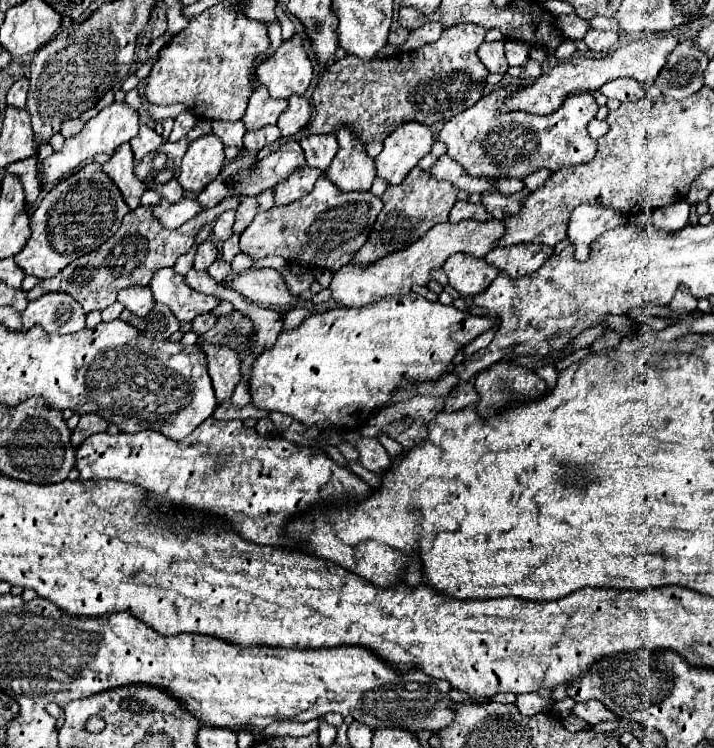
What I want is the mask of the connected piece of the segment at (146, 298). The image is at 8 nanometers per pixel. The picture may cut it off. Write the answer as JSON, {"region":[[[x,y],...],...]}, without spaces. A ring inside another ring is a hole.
{"region":[[[129,286],[117,294],[117,302],[121,302],[129,312],[139,318],[145,318],[155,304],[149,286]]]}

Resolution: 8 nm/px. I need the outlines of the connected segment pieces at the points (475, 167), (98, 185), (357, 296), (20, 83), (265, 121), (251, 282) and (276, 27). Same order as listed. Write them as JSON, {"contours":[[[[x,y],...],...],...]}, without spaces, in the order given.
{"contours":[[[[507,86],[483,96],[475,106],[451,118],[439,132],[439,140],[447,144],[447,154],[459,162],[467,174],[523,180],[527,174],[539,168],[555,172],[565,166],[587,164],[593,160],[597,142],[589,136],[587,124],[593,120],[599,106],[591,94],[573,94],[567,98],[567,102],[563,102],[561,110],[549,116],[523,112],[495,114],[495,110],[499,110],[499,102],[503,102],[511,90],[517,90],[517,86]]],[[[89,162],[77,174],[61,180],[51,192],[45,194],[37,210],[31,214],[31,238],[25,248],[15,256],[15,264],[25,272],[41,280],[53,278],[69,262],[97,250],[105,240],[109,240],[129,206],[123,202],[119,188],[101,170],[101,164]]],[[[467,220],[467,222],[459,222],[459,224],[451,224],[451,222],[435,224],[417,242],[413,242],[411,246],[407,246],[399,252],[393,252],[371,264],[347,264],[347,266],[339,268],[333,274],[333,280],[329,286],[333,292],[331,300],[337,302],[339,306],[365,306],[365,304],[373,304],[375,300],[379,300],[383,296],[407,294],[413,284],[425,286],[429,282],[429,272],[441,268],[451,254],[463,252],[463,254],[471,254],[475,258],[483,258],[489,250],[495,248],[495,242],[501,236],[503,236],[501,220],[487,220],[487,222]]],[[[17,80],[7,92],[7,104],[15,108],[25,108],[27,90],[29,90],[29,80]]],[[[259,86],[257,90],[253,90],[247,112],[243,114],[241,120],[247,130],[259,130],[263,126],[277,124],[277,118],[283,110],[287,110],[287,104],[289,104],[287,100],[271,98],[267,94],[267,90],[263,90],[263,86]]],[[[265,268],[257,270],[257,272],[243,270],[229,284],[229,288],[237,290],[249,302],[267,308],[289,306],[289,304],[298,304],[302,307],[304,303],[307,307],[315,306],[311,300],[303,301],[299,296],[293,296],[287,290],[283,276],[273,268]]],[[[279,23],[268,24],[268,36],[270,39],[270,46],[265,54],[259,55],[254,63],[254,66],[251,68],[251,74],[254,73],[256,68],[271,57],[276,49],[282,43],[282,35],[281,35],[281,25]]]]}

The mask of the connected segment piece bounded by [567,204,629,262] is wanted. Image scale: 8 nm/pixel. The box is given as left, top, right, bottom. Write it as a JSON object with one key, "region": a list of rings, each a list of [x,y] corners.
{"region":[[[581,204],[571,212],[567,226],[567,240],[575,248],[575,260],[583,262],[591,256],[591,244],[607,230],[621,226],[629,216],[617,210],[597,206],[597,204]]]}

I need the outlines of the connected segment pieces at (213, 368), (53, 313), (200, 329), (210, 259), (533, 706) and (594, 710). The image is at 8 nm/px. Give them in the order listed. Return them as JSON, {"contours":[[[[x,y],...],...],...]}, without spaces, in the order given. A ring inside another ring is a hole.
{"contours":[[[[199,340],[197,344],[207,354],[209,376],[213,380],[217,404],[223,404],[223,402],[227,402],[233,396],[233,390],[235,390],[235,386],[241,380],[241,370],[239,370],[241,360],[235,354],[235,350],[231,350],[231,348],[211,346],[211,344],[205,344],[203,340]]],[[[45,294],[23,310],[23,330],[41,326],[51,334],[69,334],[85,328],[83,308],[69,294]]],[[[203,314],[203,316],[199,316],[199,318],[195,318],[193,322],[191,322],[191,330],[195,332],[195,334],[205,334],[207,330],[209,330],[209,326],[213,326],[215,324],[215,316],[213,314]]],[[[207,240],[197,248],[197,254],[195,254],[195,260],[193,260],[193,268],[195,270],[207,270],[215,262],[215,258],[217,258],[217,248]]],[[[545,690],[543,692],[531,692],[531,694],[519,694],[515,704],[523,716],[533,716],[533,714],[543,712],[551,704],[551,696]]],[[[587,700],[587,702],[575,704],[573,714],[577,718],[585,720],[587,724],[597,724],[597,722],[603,722],[603,720],[615,720],[615,716],[599,700]]]]}

